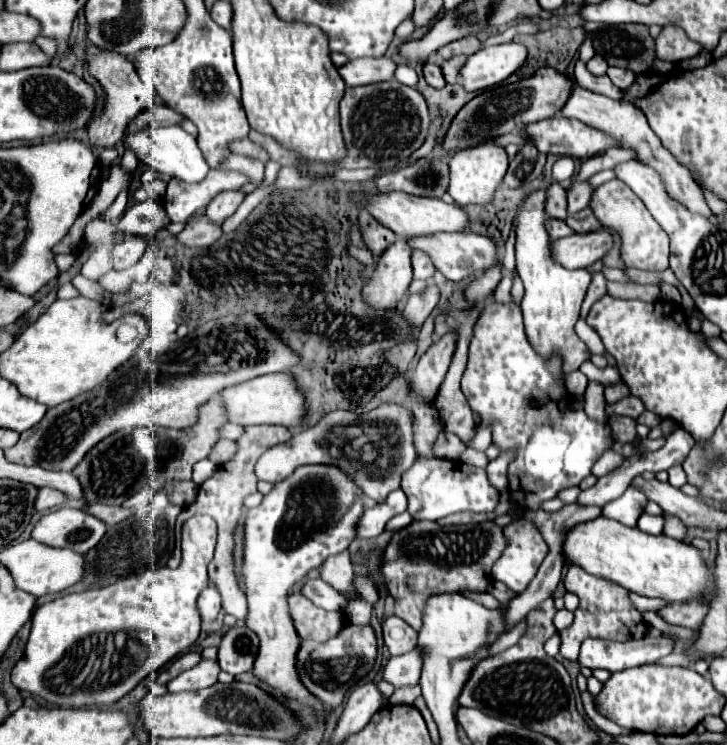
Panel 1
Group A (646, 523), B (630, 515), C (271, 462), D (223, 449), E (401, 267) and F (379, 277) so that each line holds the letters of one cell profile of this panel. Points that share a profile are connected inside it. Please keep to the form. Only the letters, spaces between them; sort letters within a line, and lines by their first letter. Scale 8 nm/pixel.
A
B
C
D
E F

